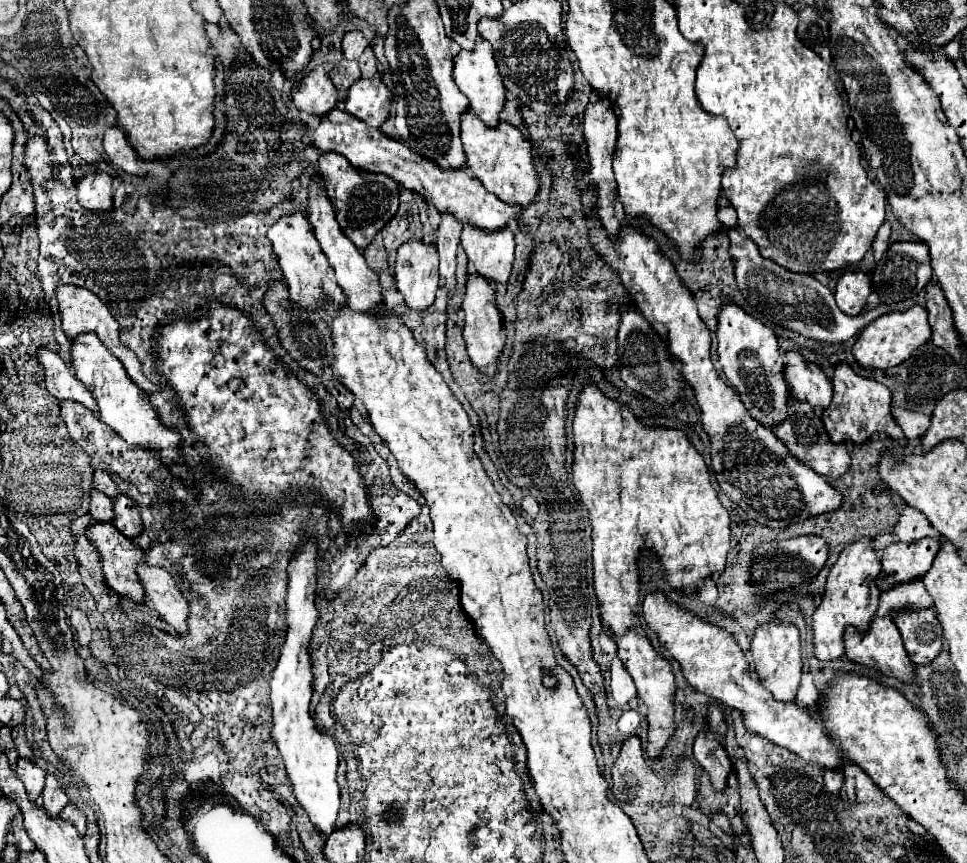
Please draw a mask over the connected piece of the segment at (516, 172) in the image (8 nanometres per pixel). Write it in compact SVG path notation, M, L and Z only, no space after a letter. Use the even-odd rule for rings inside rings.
M471 110L461 114L461 142L465 150L465 168L471 172L471 176L479 178L491 194L501 198L503 202L527 206L537 190L539 190L539 178L535 174L533 166L533 154L529 140L509 122L499 122L497 126L485 126Z

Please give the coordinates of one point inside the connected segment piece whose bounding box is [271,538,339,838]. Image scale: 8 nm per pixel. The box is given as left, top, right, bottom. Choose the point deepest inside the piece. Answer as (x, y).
(310, 758)

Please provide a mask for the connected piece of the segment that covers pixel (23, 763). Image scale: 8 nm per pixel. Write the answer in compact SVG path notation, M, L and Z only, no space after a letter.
M23 758L17 762L15 772L17 772L17 776L21 778L21 782L25 784L25 790L27 790L29 800L35 802L35 800L39 798L39 794L43 792L47 772L41 770L39 766L35 766L31 760L23 760Z

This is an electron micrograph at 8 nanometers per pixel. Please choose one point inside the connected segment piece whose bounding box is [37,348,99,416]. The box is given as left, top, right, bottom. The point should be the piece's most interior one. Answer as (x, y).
(61, 382)

